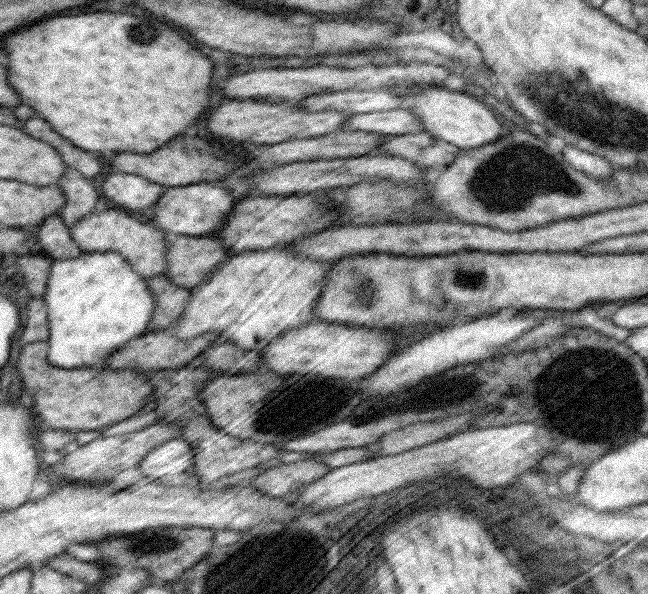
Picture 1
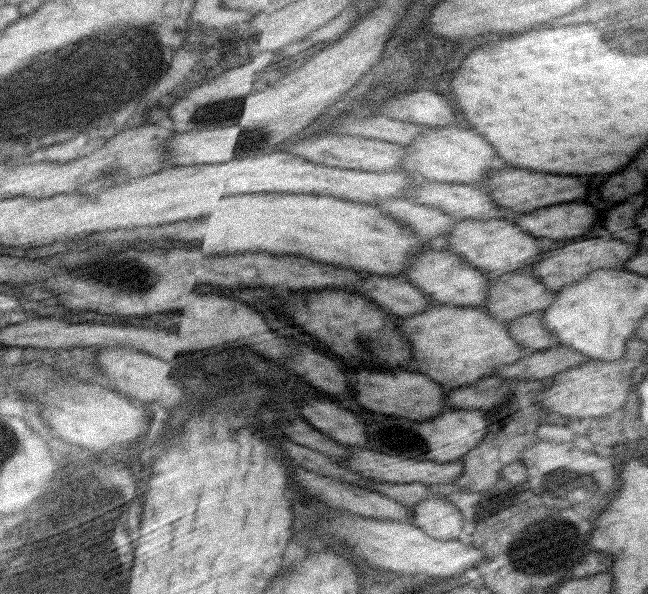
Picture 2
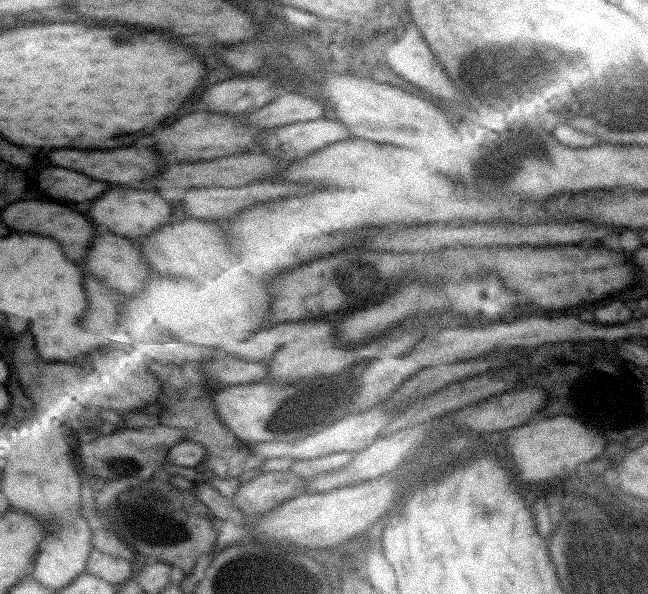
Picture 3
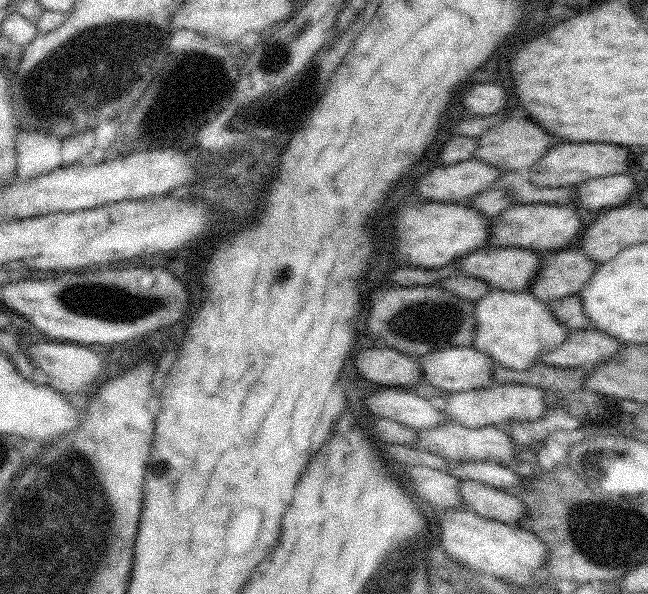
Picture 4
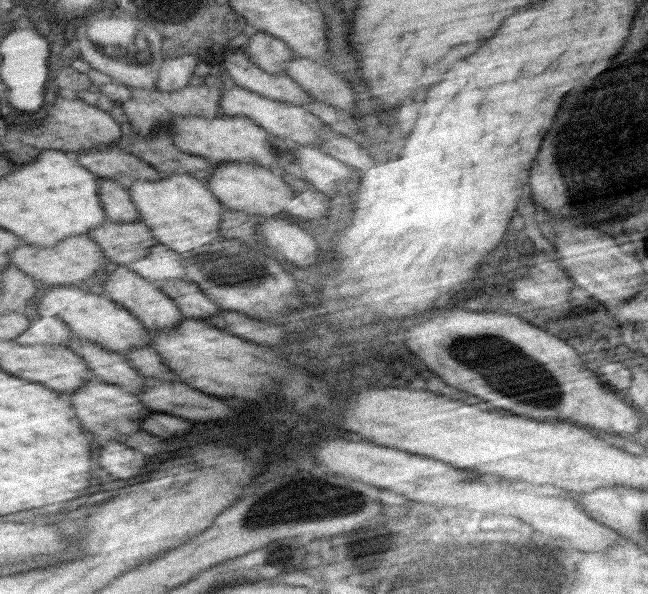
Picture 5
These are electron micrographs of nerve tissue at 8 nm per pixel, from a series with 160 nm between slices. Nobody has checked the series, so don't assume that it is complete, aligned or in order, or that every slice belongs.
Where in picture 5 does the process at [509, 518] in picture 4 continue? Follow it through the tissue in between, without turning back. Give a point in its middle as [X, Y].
[270, 54]

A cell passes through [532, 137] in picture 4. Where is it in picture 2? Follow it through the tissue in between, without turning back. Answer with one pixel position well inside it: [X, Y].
[463, 157]

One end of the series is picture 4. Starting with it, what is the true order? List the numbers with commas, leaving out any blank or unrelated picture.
4, 5, 2, 3, 1

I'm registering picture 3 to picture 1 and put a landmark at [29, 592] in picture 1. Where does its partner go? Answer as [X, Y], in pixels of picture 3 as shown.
[92, 568]

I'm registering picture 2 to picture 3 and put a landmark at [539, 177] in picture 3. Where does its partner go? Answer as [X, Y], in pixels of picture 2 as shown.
[86, 188]

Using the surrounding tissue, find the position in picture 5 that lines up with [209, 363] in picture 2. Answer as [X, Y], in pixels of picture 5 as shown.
[430, 290]

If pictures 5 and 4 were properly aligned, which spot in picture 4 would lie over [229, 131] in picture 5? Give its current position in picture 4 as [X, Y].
[467, 410]

